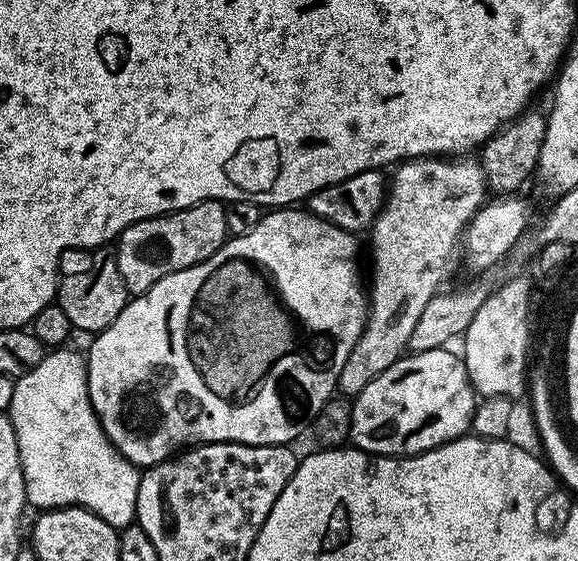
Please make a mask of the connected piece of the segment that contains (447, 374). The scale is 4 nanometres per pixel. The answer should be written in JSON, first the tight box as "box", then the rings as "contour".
{"box":[352,347,475,455],"contour":[[[440,347],[430,351],[418,351],[406,354],[394,361],[387,370],[379,373],[367,389],[363,389],[352,400],[353,433],[352,446],[368,451],[371,455],[418,455],[461,438],[472,428],[475,392],[469,374],[465,368],[464,358],[453,349]]]}

